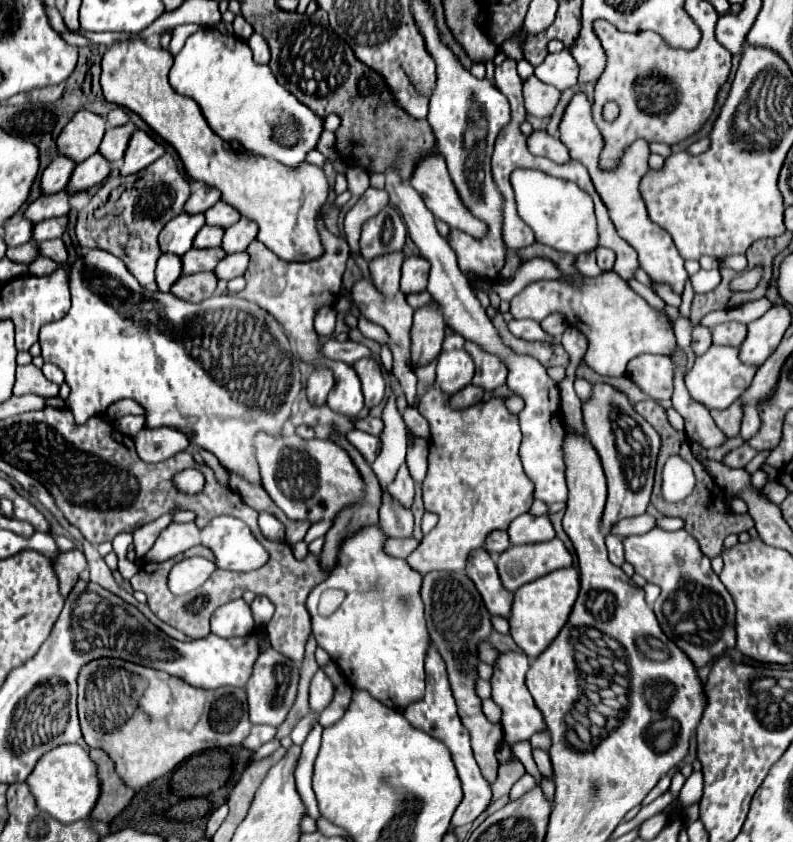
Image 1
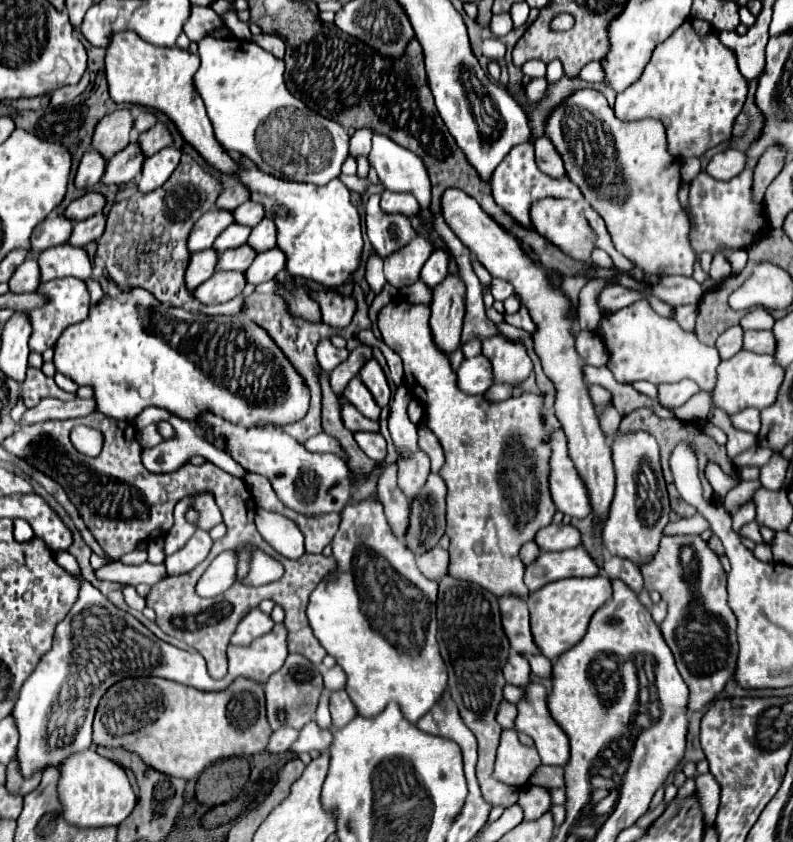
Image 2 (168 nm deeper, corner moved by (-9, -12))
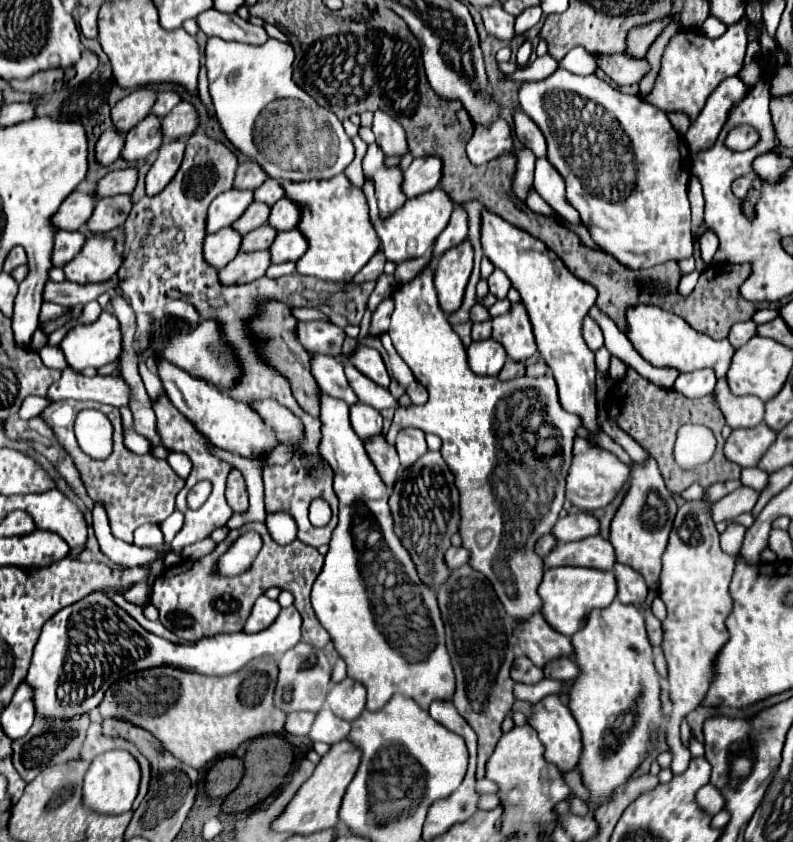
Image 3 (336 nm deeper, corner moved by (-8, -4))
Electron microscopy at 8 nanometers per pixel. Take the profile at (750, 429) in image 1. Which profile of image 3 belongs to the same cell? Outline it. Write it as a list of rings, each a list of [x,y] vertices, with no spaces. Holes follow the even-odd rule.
[[[721,378],[715,388],[715,398],[717,404],[727,420],[727,424],[737,430],[737,428],[753,428],[763,422],[763,400],[757,396],[733,396],[729,392],[727,380]]]

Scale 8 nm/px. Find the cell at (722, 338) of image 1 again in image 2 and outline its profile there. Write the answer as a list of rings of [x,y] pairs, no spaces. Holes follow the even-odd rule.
[[[772,330],[764,332],[744,332],[744,348],[758,354],[774,354],[774,334]]]

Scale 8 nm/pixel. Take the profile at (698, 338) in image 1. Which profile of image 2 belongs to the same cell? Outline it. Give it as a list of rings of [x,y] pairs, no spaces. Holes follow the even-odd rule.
[[[734,326],[734,328],[726,330],[726,332],[718,338],[716,348],[718,348],[722,360],[724,360],[724,358],[730,358],[730,356],[734,356],[736,352],[742,350],[742,334],[744,334],[744,330],[742,330],[740,326]]]

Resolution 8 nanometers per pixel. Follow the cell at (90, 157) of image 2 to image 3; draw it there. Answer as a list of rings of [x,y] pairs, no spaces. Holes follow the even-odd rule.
[[[107,128],[95,144],[95,162],[101,166],[113,164],[119,158],[121,148],[123,148],[123,138],[115,132],[115,128]]]

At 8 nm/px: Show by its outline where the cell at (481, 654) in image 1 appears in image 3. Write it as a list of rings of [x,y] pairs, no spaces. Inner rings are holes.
[[[519,656],[515,658],[513,662],[513,668],[511,668],[511,678],[515,682],[525,682],[525,684],[535,684],[543,678],[543,670],[537,668],[527,656]]]

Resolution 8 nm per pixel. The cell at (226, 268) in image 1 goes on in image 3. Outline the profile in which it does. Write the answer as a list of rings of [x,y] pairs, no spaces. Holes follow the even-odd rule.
[[[297,228],[289,232],[279,232],[269,248],[271,254],[271,264],[281,264],[281,262],[295,262],[299,260],[307,250],[307,240],[297,232]]]

